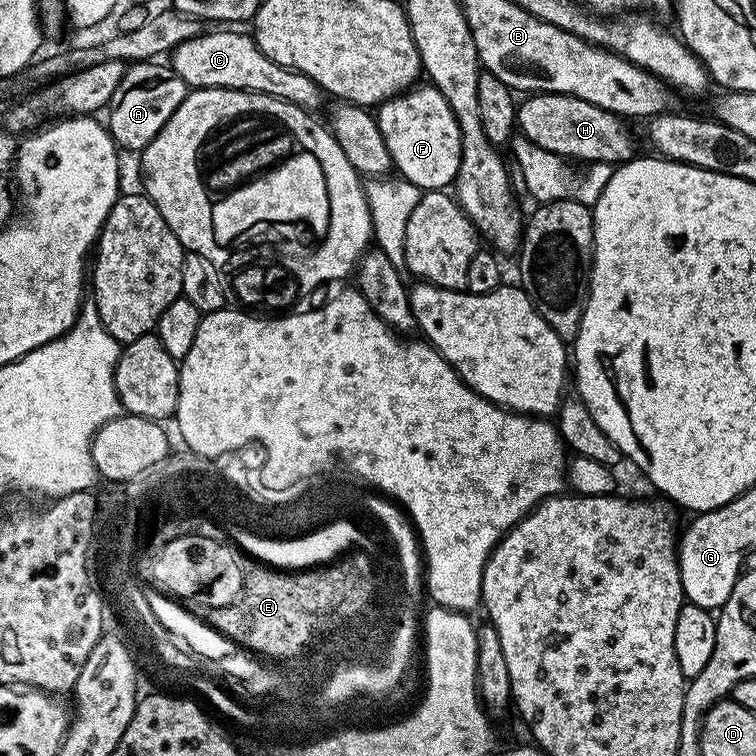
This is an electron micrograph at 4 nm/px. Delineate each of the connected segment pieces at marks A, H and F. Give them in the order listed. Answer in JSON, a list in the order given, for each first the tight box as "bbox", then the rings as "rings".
[{"bbox":[106,62,190,154],"rings":[[[132,62],[122,74],[122,82],[118,82],[118,90],[114,90],[114,98],[109,102],[106,115],[106,127],[112,133],[117,149],[129,148],[135,154],[143,153],[144,148],[170,122],[170,114],[182,106],[190,91],[187,84],[174,74],[174,70],[162,62]]]},{"bbox":[516,92,636,166],"rings":[[[537,92],[519,101],[516,110],[519,135],[526,137],[534,146],[563,156],[569,161],[584,160],[588,164],[619,166],[633,159],[636,140],[625,121],[613,112],[602,110],[582,98],[553,92]]]},{"bbox":[375,87,462,190],"rings":[[[420,87],[385,100],[375,117],[395,171],[422,190],[444,190],[455,181],[460,169],[462,134],[450,102],[442,98],[437,88]]]}]

